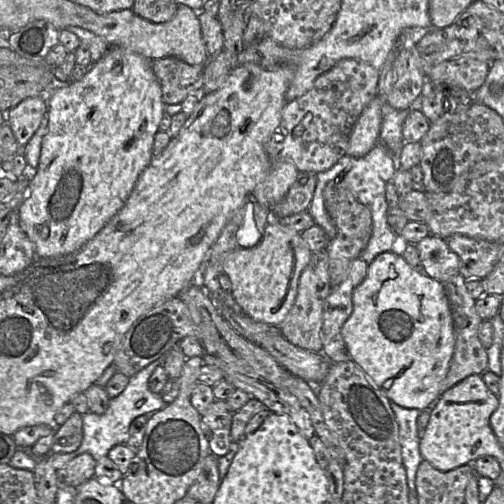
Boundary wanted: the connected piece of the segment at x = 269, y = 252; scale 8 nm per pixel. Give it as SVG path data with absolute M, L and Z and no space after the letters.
M271 220L256 245L240 246L224 256L222 272L230 277L232 295L245 315L258 322L280 325L293 306L300 274L311 256L312 252L299 232Z

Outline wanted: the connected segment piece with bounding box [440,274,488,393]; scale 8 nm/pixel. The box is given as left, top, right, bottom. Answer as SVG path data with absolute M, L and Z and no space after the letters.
M457 274L443 284L453 320L455 346L447 375L441 383L441 393L444 393L470 375L481 375L488 370L487 349L483 347L478 335L482 319L476 312L476 300L470 295L466 288L466 279L462 275Z

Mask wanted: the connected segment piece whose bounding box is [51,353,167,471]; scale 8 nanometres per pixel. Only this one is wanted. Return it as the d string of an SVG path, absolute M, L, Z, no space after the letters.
M165 353L157 360L150 363L141 371L132 376L124 391L117 397L110 399L109 407L103 415L92 412L82 415L83 439L79 448L70 453L53 454L51 464L58 471L75 457L89 453L98 462L102 457L108 456L109 451L121 444L125 444L129 439L129 427L131 423L141 415L151 415L166 407L160 394L154 394L148 387L149 378L154 370L163 365L166 359Z

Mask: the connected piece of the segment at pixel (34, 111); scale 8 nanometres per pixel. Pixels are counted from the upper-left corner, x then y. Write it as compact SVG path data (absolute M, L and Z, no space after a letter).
M42 96L27 98L10 110L8 123L20 145L20 151L38 130L47 111L48 103Z

